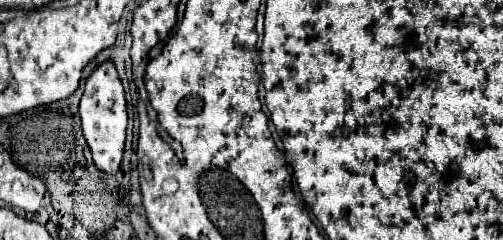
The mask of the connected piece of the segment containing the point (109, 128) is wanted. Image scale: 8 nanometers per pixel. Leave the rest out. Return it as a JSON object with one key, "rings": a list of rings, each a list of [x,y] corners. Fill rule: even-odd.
{"rings":[[[113,63],[99,65],[91,77],[85,83],[85,93],[79,103],[79,117],[81,117],[81,129],[83,137],[91,149],[93,163],[103,173],[117,173],[123,161],[123,149],[125,149],[125,129],[127,129],[127,107],[125,107],[125,93],[121,79],[113,67]]]}

